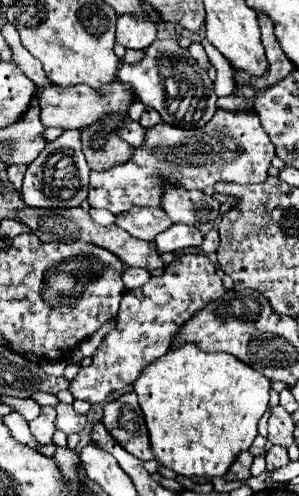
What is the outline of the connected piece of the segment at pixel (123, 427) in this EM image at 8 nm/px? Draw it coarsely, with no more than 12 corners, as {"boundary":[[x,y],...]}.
{"boundary":[[136,393],[104,405],[106,431],[140,461],[154,459]]}

